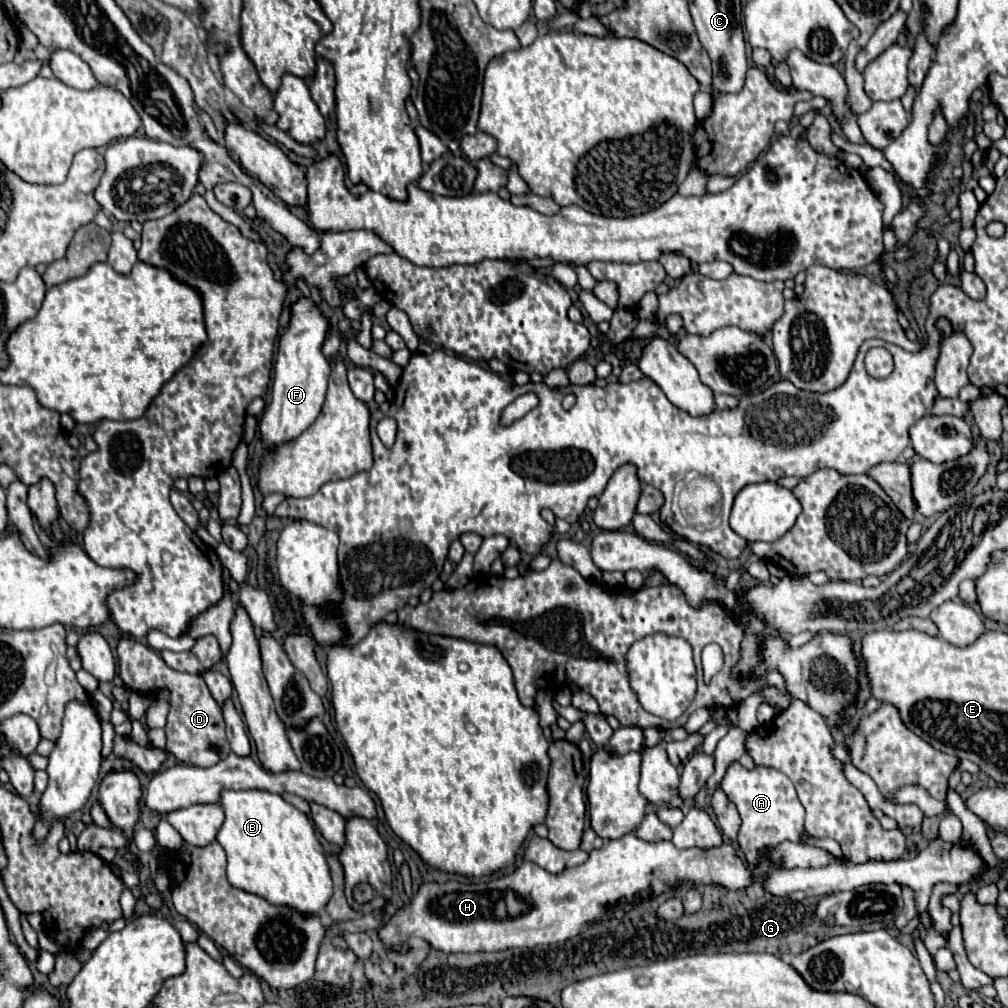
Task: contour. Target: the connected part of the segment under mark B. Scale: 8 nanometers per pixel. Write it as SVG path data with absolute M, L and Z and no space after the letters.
M249 789L249 791L223 791L221 807L225 811L225 823L219 829L217 841L227 853L227 879L233 887L259 895L271 905L285 905L301 915L317 915L325 909L333 895L333 883L329 865L323 855L323 847L315 837L311 819L287 803L281 795Z

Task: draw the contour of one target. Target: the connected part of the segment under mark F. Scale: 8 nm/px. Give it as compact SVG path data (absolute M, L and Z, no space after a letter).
M299 297L291 305L289 325L279 339L271 405L265 409L259 425L267 449L277 443L295 439L319 415L329 379L329 363L321 351L327 333L329 333L329 319L323 315L323 311L313 303L311 297Z

